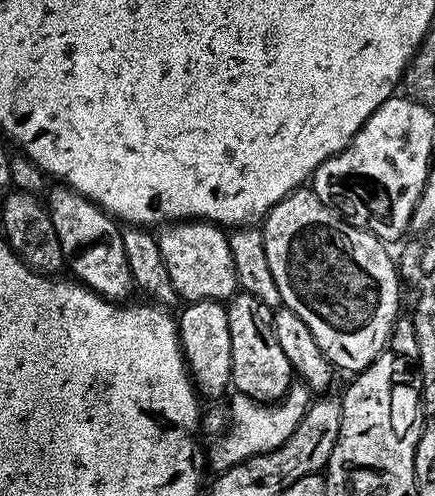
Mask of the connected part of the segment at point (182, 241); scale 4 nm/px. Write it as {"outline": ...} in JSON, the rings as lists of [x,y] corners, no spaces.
{"outline":[[[194,219],[182,223],[168,223],[158,230],[157,240],[161,247],[161,259],[165,259],[165,267],[169,270],[169,277],[173,279],[173,287],[184,302],[226,303],[235,296],[240,288],[239,279],[234,269],[228,234],[220,226]]]}

